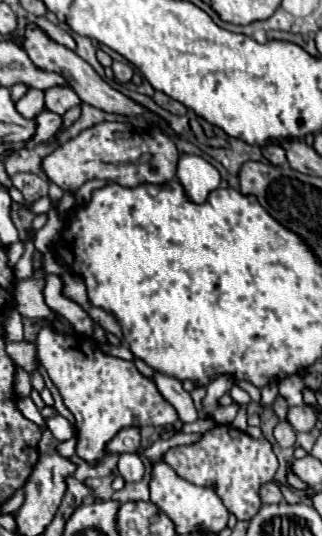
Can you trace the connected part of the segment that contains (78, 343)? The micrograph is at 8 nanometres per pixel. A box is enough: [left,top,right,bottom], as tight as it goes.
[38,321,178,463]

